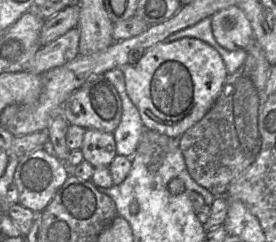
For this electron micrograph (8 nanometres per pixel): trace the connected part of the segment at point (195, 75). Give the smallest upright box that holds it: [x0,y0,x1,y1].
[122,37,227,138]

